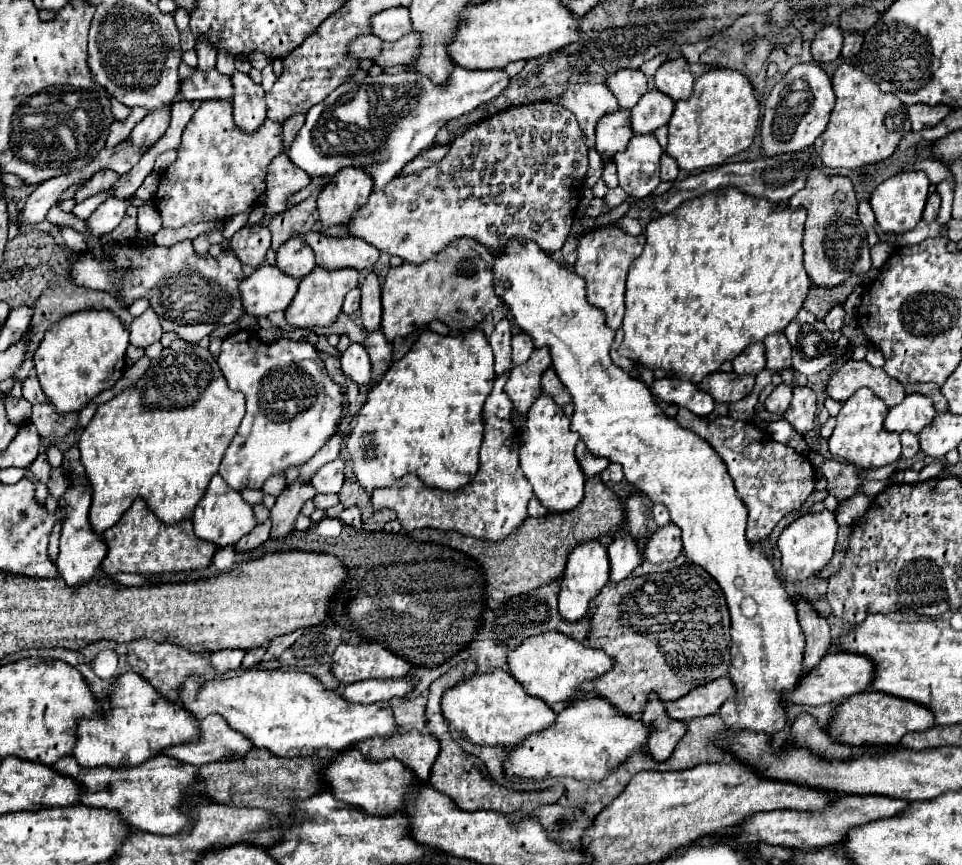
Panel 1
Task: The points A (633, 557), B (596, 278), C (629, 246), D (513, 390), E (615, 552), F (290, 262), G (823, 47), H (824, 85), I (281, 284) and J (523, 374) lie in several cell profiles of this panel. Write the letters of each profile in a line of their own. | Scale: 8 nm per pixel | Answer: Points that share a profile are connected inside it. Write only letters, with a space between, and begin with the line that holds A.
A E
B C
D J
F
G
H
I

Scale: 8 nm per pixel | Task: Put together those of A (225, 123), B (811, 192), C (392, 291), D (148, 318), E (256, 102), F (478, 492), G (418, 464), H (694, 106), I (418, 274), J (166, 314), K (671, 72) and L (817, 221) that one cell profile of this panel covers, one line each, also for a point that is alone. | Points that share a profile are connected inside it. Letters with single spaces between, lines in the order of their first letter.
A
B L
C I
D
E
F
G
H
J
K

